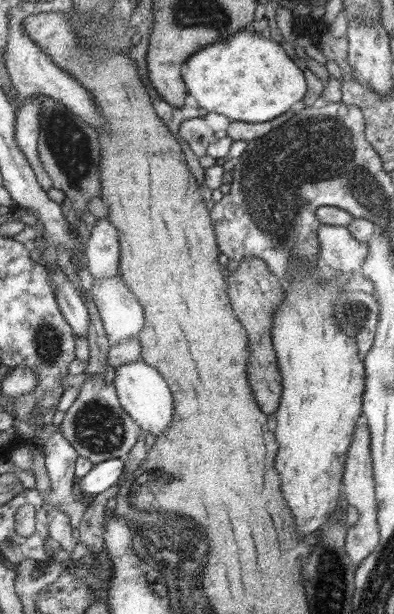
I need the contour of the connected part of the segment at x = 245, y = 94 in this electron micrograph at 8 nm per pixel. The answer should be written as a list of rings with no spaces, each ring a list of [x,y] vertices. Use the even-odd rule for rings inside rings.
[[[241,31],[223,43],[205,46],[183,66],[188,95],[205,111],[225,115],[231,122],[262,124],[271,121],[291,110],[291,105],[305,97],[307,91],[303,71],[285,55],[279,42],[263,39],[261,33]]]

